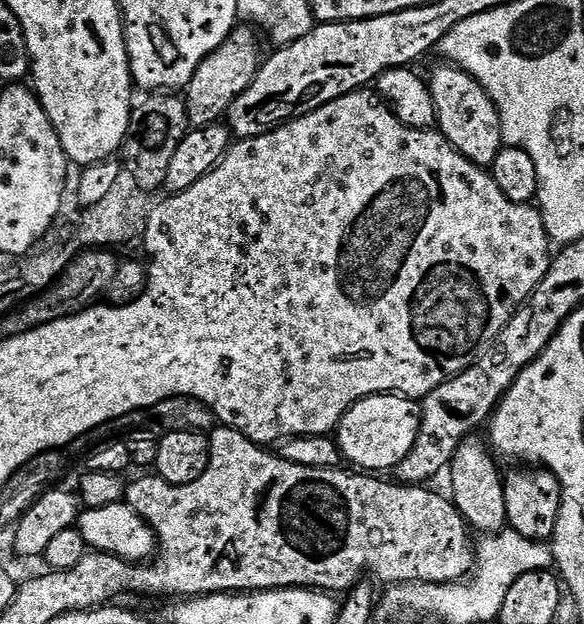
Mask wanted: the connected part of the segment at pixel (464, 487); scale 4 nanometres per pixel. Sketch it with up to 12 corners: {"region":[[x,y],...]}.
{"region":[[462,440],[450,497],[473,531],[508,526],[505,475],[489,443]]}

